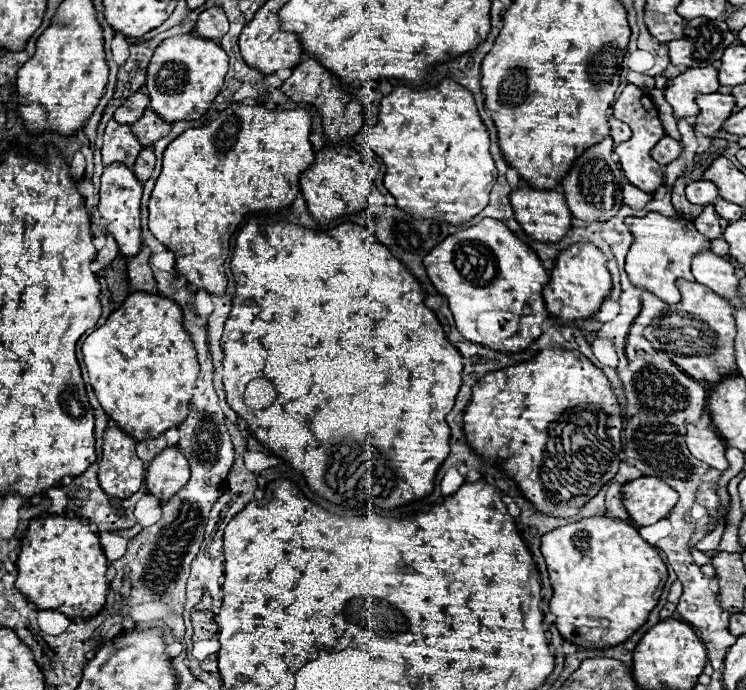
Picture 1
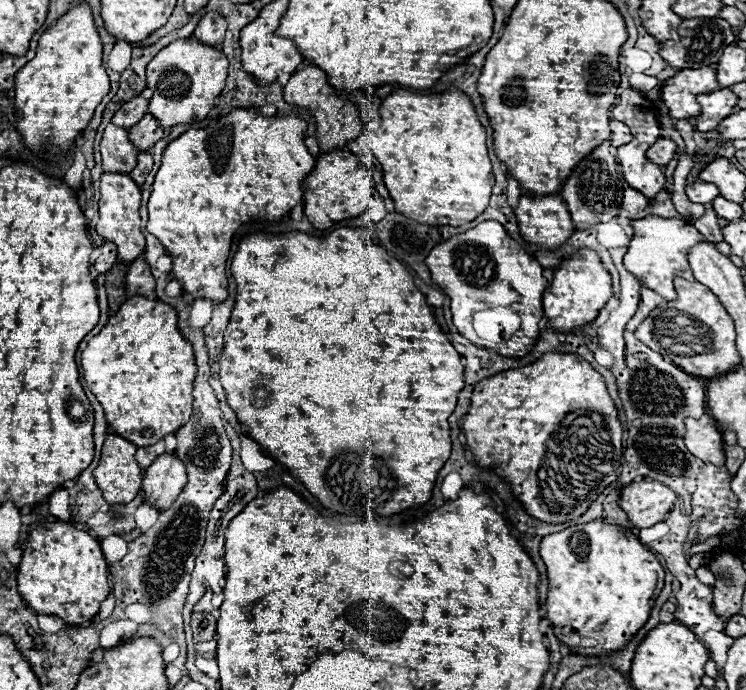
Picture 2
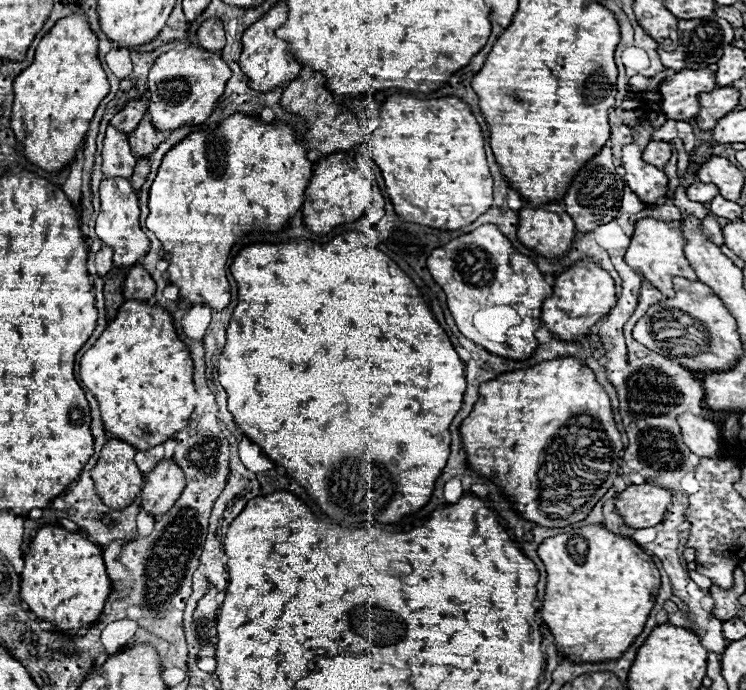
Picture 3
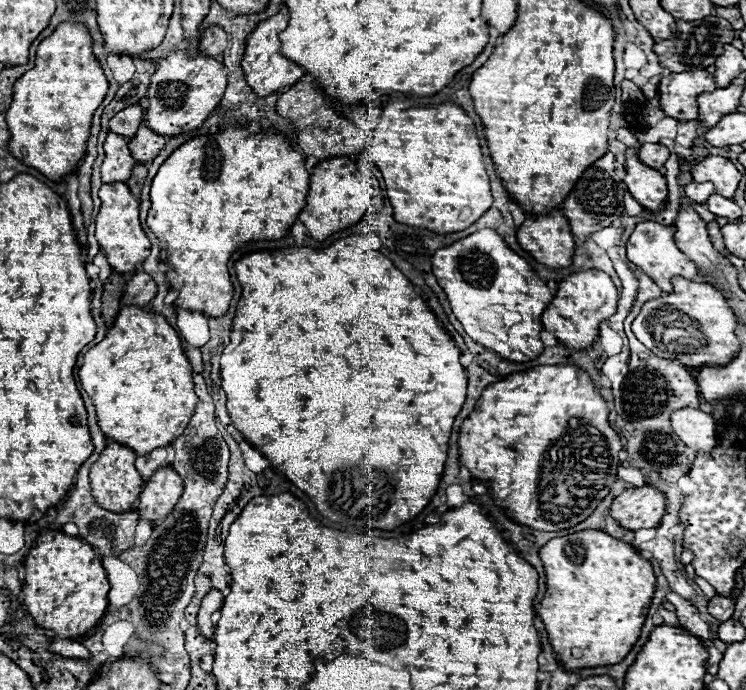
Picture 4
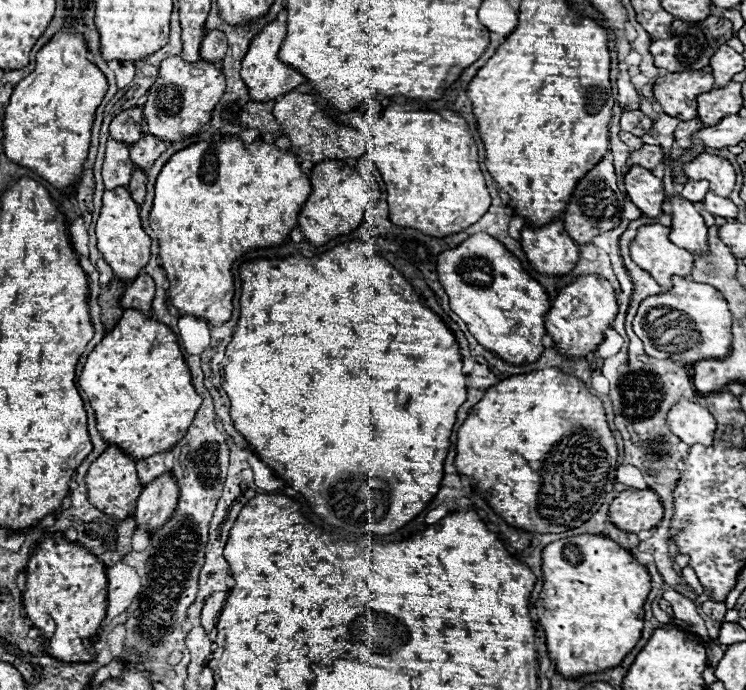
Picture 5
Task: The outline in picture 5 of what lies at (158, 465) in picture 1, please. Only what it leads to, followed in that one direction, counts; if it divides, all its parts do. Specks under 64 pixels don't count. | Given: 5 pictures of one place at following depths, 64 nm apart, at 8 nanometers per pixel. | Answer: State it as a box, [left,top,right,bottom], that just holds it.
[134,474,180,534]

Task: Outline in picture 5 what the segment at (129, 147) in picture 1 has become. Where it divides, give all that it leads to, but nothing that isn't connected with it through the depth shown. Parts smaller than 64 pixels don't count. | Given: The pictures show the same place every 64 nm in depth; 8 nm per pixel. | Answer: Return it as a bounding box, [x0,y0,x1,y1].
[102,138,134,190]

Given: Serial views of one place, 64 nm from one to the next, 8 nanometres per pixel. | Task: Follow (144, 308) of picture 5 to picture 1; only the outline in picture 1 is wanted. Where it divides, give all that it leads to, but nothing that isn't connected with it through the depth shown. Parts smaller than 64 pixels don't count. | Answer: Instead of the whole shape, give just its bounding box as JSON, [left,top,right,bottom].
[128,246,156,292]

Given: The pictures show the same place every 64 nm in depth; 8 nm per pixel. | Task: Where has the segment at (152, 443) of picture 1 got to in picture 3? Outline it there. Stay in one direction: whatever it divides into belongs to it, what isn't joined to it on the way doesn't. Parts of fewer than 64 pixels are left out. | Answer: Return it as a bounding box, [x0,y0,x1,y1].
[136,444,164,476]

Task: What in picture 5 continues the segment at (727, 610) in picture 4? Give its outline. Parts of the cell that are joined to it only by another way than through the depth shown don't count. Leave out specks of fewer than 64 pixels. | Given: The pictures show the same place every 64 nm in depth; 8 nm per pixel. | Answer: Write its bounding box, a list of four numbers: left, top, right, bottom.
[702,602,726,622]

